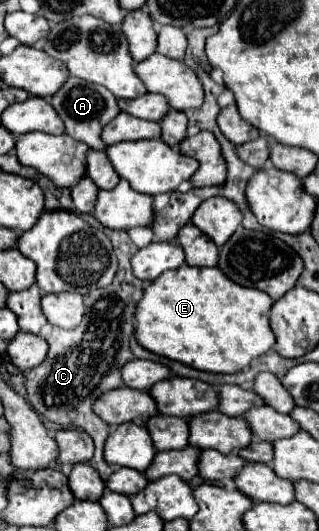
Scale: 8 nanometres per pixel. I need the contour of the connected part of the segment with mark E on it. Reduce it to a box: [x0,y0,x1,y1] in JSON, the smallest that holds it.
[135,265,275,373]

